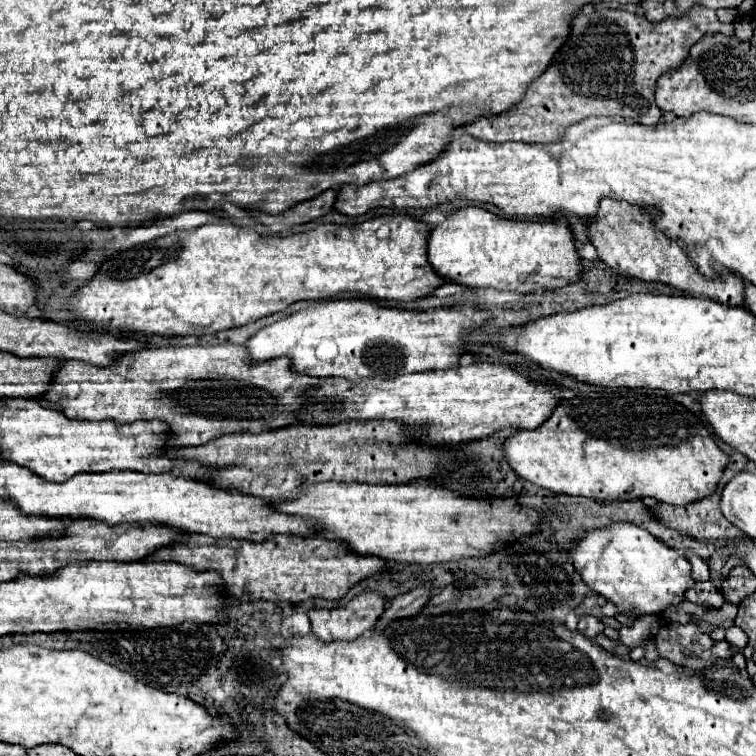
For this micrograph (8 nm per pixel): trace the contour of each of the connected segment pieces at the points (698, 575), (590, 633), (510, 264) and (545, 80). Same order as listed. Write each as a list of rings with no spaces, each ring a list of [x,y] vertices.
[[[687,551],[687,559],[693,565],[693,579],[695,581],[707,581],[709,579],[709,567],[703,559],[699,559],[693,551]]]
[[[585,615],[579,619],[579,631],[589,639],[595,639],[599,633],[603,633],[603,623],[593,615]]]
[[[479,207],[455,211],[431,231],[429,263],[441,277],[469,289],[493,287],[515,293],[559,289],[579,281],[583,275],[575,235],[567,219],[513,221]]]
[[[693,7],[685,17],[665,19],[659,23],[651,23],[635,13],[621,9],[599,9],[591,15],[579,13],[573,19],[571,37],[565,47],[557,53],[549,69],[537,77],[529,89],[525,99],[511,111],[499,117],[483,117],[471,125],[465,125],[463,131],[491,143],[507,143],[507,141],[523,141],[523,143],[555,143],[563,137],[563,131],[569,125],[575,125],[587,117],[595,115],[619,115],[635,119],[637,123],[651,125],[659,123],[661,109],[655,103],[655,83],[659,75],[673,71],[685,61],[687,51],[693,43],[697,43],[707,33],[723,33],[733,35],[733,25],[725,25],[717,19],[715,11],[705,7]]]

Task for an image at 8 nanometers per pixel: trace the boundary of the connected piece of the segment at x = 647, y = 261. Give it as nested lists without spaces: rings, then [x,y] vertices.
[[[609,197],[601,199],[595,217],[585,219],[585,225],[589,241],[595,245],[597,255],[603,263],[607,263],[613,271],[621,275],[637,277],[641,281],[661,281],[695,297],[711,297],[723,305],[745,305],[743,281],[737,275],[719,269],[719,279],[703,277],[695,263],[681,251],[681,247],[675,241],[657,231],[651,221],[641,221],[641,217],[641,207]]]

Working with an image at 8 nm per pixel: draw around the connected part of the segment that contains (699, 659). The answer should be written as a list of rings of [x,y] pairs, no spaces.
[[[695,623],[665,625],[655,637],[661,657],[675,665],[699,671],[713,667],[719,659],[731,659],[739,649],[729,643],[715,643],[709,635],[703,635]]]

